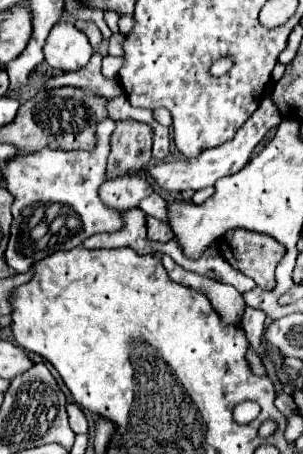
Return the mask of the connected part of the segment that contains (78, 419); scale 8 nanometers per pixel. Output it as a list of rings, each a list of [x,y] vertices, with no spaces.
[[[69,404],[67,412],[69,412],[69,424],[71,424],[73,432],[75,434],[85,434],[87,432],[87,418],[85,418],[83,410],[77,404]]]

